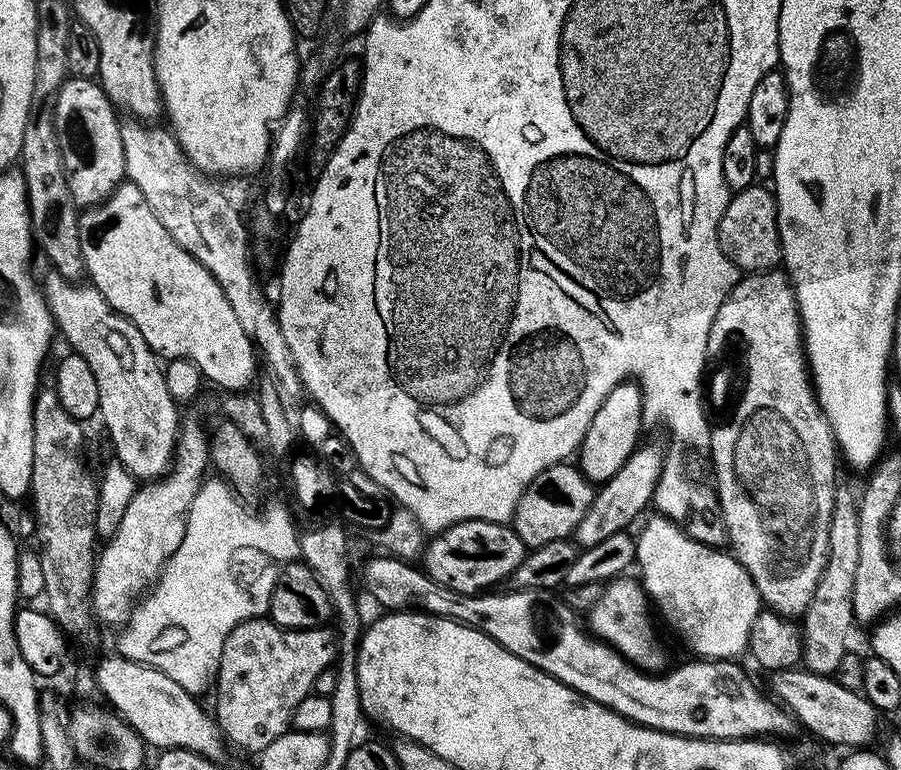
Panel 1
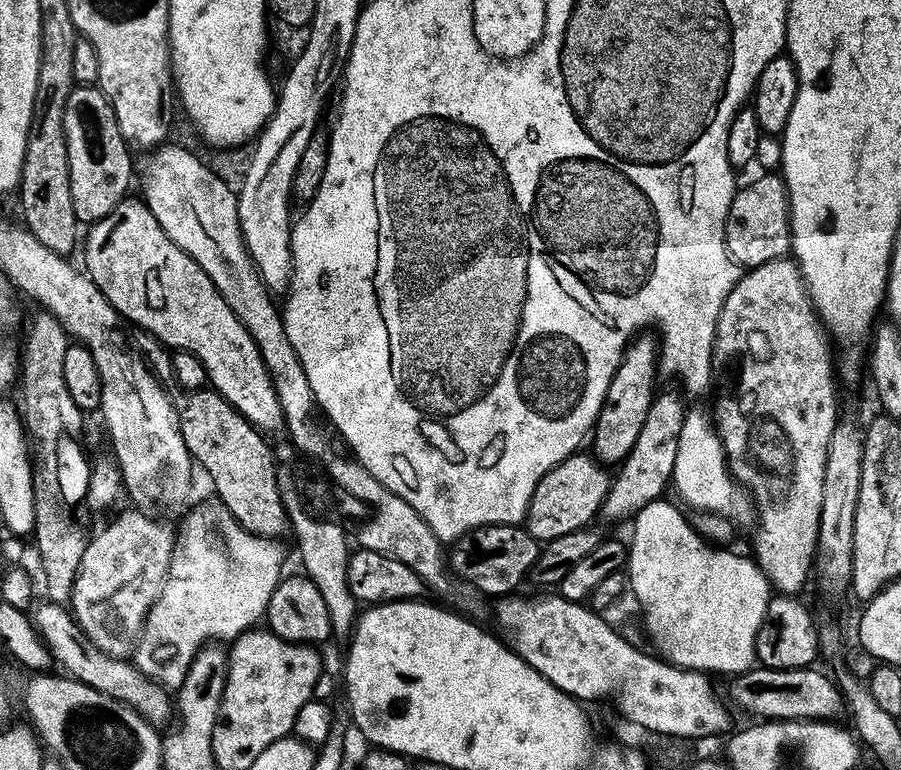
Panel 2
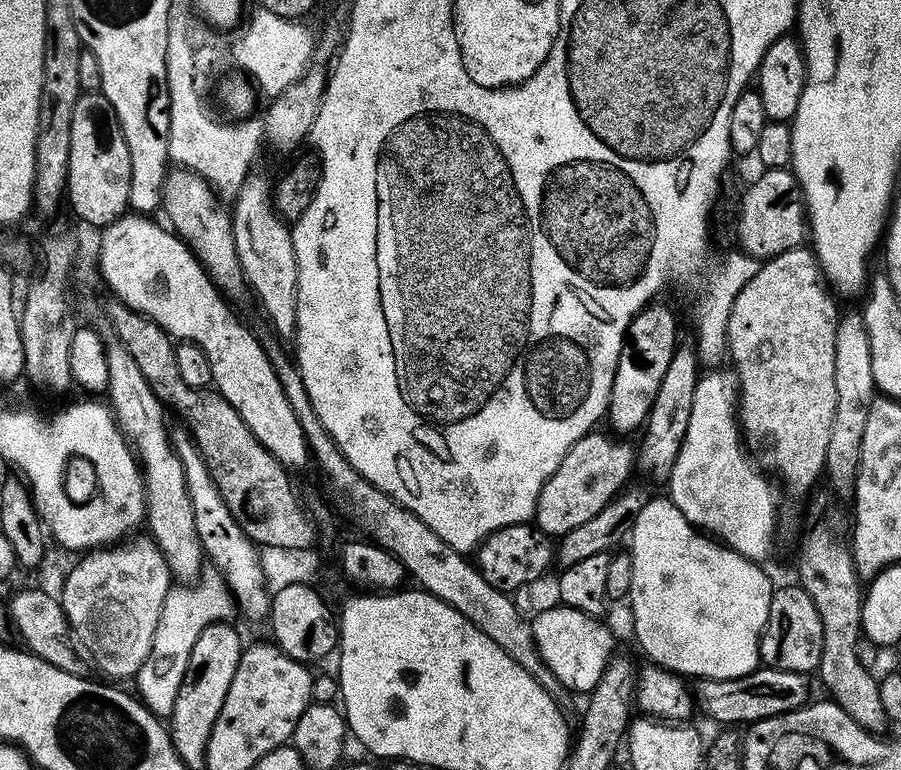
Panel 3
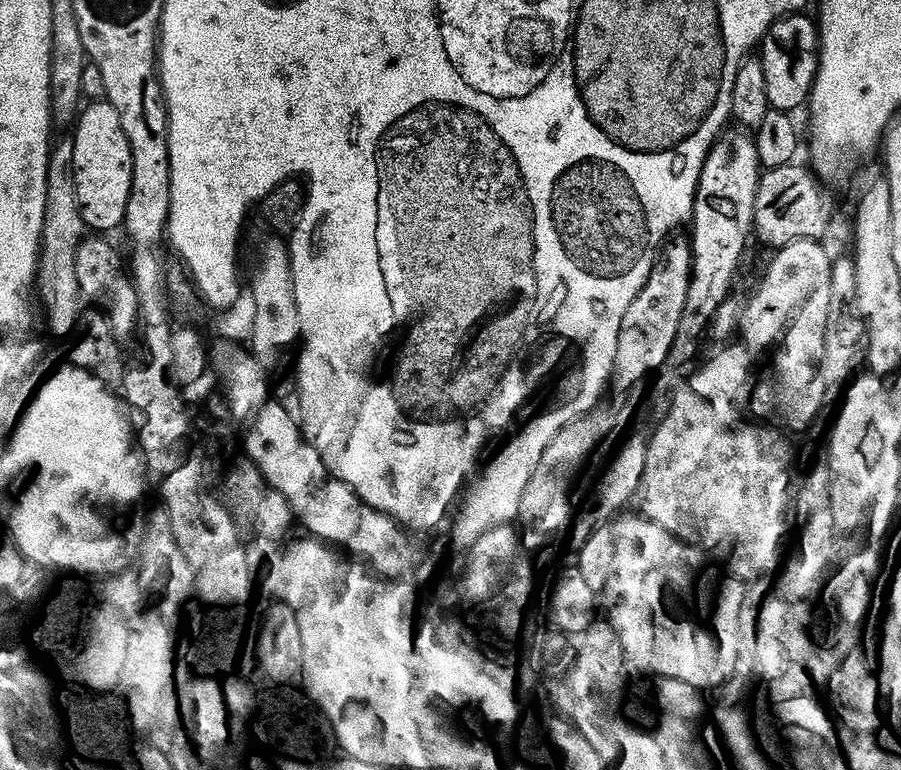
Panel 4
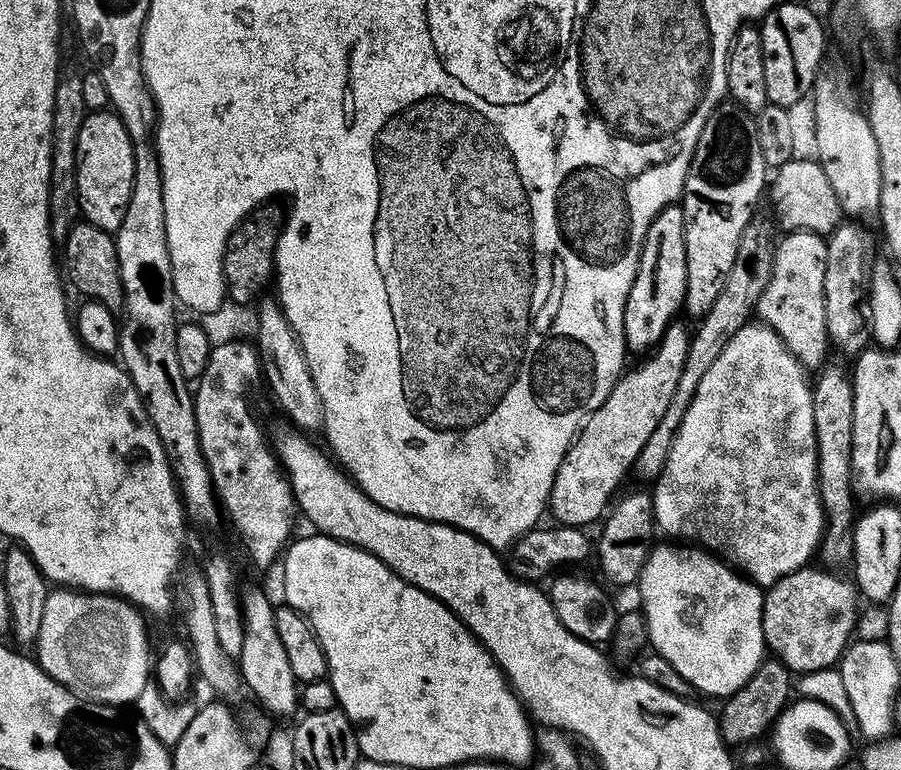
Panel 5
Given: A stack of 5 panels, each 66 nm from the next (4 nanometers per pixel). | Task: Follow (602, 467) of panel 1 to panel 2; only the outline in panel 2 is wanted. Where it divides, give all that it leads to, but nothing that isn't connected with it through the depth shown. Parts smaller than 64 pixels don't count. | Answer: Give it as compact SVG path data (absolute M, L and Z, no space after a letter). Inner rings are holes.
M648 334L637 335L620 358L620 365L606 390L604 405L590 436L590 444L592 440L596 447L594 456L597 461L616 466L630 454L634 442L638 442L638 430L642 430L642 422L646 422L646 414L650 414L650 406L658 395L656 376L658 377L657 341L653 337L651 340Z

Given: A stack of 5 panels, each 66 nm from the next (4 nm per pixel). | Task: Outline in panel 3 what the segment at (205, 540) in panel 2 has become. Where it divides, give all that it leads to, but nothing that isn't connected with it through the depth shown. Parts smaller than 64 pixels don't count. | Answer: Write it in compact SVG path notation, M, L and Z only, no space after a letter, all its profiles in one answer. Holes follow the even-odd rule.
M215 570L201 571L193 586L169 588L158 626L154 630L152 653L144 663L142 676L175 685L178 678L183 677L188 670L188 659L194 650L194 642L198 642L198 634L202 634L202 630L211 624L231 621L232 612L234 616L232 593L228 591L223 576Z

